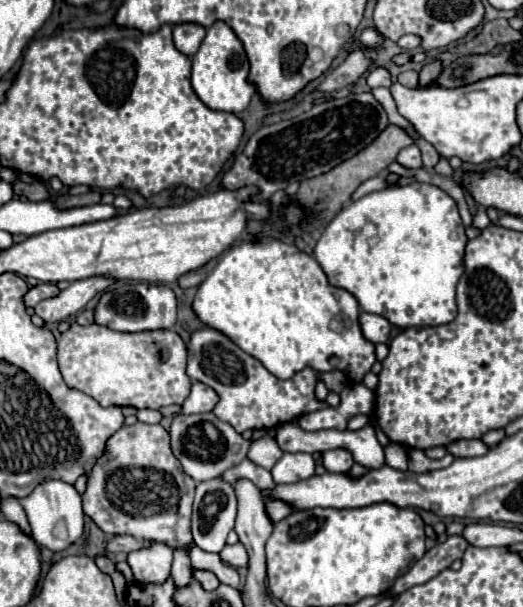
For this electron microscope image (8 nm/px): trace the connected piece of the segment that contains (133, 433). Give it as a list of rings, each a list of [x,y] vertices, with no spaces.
[[[123,425],[107,441],[105,455],[93,467],[83,495],[83,511],[109,535],[133,535],[169,545],[171,549],[189,551],[193,569],[213,571],[221,583],[239,585],[239,575],[225,565],[219,555],[209,555],[193,545],[189,517],[195,495],[195,481],[185,475],[181,463],[169,447],[169,433],[161,425]]]

